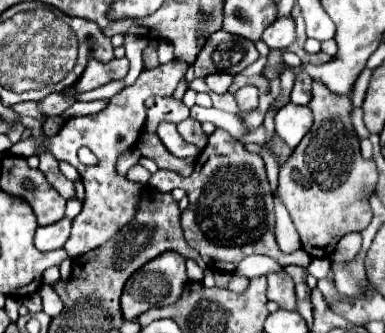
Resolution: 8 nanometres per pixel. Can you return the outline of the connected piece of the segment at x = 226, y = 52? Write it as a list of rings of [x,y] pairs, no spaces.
[[[216,30],[208,36],[204,48],[194,60],[194,74],[208,76],[216,72],[238,74],[258,58],[258,50],[252,40]]]

